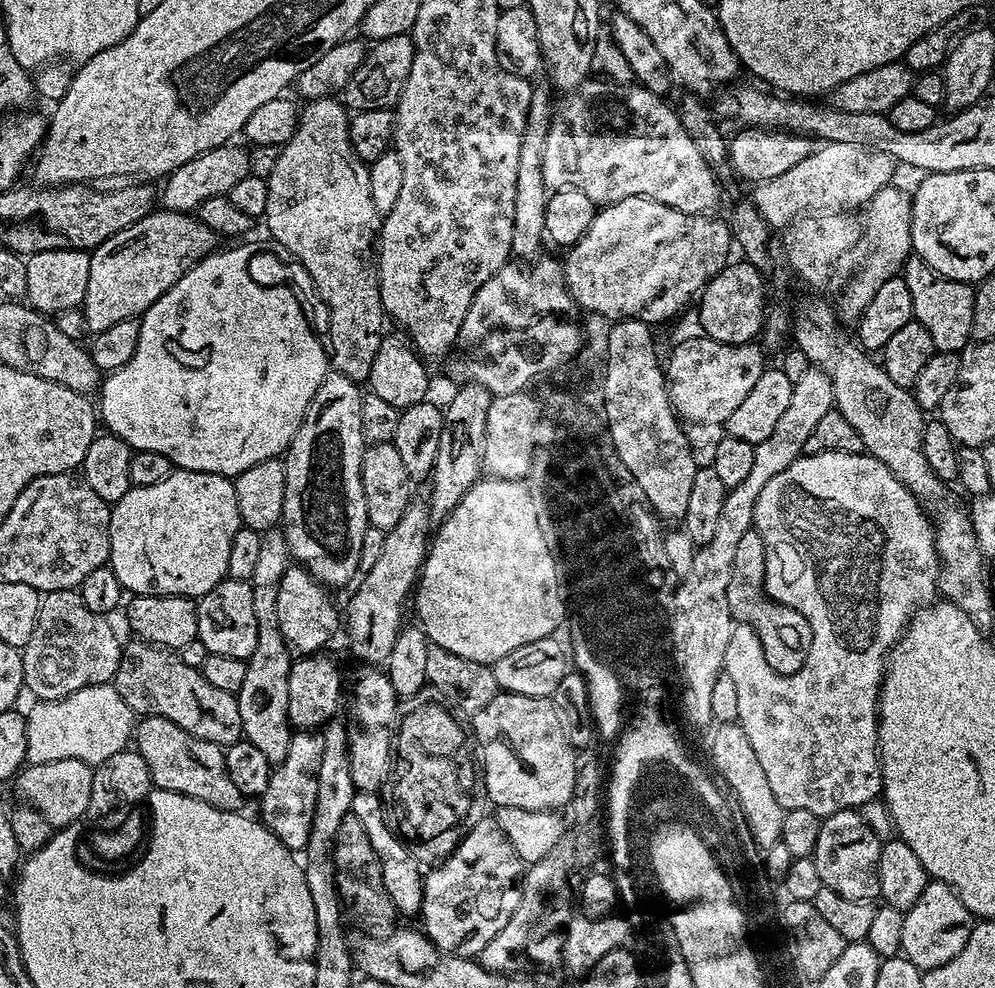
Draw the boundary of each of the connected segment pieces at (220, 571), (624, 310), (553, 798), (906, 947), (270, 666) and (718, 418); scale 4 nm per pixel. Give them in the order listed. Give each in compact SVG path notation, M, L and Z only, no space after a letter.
M174 470L154 486L129 488L117 504L111 505L110 567L125 593L138 596L187 596L199 598L218 586L228 575L226 561L234 534L242 527L238 514L236 485L229 477L209 472Z
M642 196L634 198L622 198L622 202L617 204L605 204L599 209L594 218L594 222L590 222L590 230L586 230L586 234L582 234L582 238L577 244L567 249L566 255L563 257L562 267L564 269L564 281L568 283L568 292L572 295L573 301L577 305L580 304L588 312L597 312L600 316L605 316L608 322L617 320L625 320L626 318L638 318L642 322L659 326L663 320L672 320L684 306L692 299L703 292L704 287L712 280L712 277L718 275L723 270L725 264L729 263L730 256L728 251L733 251L734 241L732 239L732 229L727 223L724 224L720 220L715 220L712 214L686 214L682 210L674 210L670 206L666 206L662 202L654 202L653 200L645 200Z
M500 692L490 702L486 702L482 710L474 713L471 720L476 727L476 744L480 747L478 760L482 765L482 788L483 791L484 788L488 791L488 796L493 800L496 808L518 806L518 810L555 812L567 806L576 785L578 752L566 738L562 730L562 722L558 722L558 714L551 699Z
M929 879L926 890L918 894L918 902L904 913L901 953L921 970L946 966L946 962L950 962L950 958L956 957L962 946L966 946L973 927L973 914L962 898L958 898L958 894L954 894L954 890L941 880Z
M277 526L261 532L260 537L262 546L258 550L258 562L250 581L254 594L254 618L258 618L258 642L254 646L254 654L247 659L242 690L235 693L235 697L238 714L242 714L243 739L258 746L260 753L275 766L286 758L294 731L288 722L290 670L294 656L278 626L278 586L282 582L282 574L286 574L290 567L290 557L283 527Z
M697 334L689 340L684 340L672 353L666 356L666 383L668 397L672 399L672 409L681 421L689 420L692 424L716 424L722 426L734 409L746 399L746 394L754 390L754 382L762 378L766 367L764 361L765 349L759 343L750 344L727 344L711 340L709 336Z

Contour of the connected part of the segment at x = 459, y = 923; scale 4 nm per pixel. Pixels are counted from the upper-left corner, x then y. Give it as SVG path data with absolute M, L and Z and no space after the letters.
M485 818L468 829L460 845L433 868L436 869L425 875L422 906L418 913L418 920L424 923L424 935L430 938L430 942L439 952L451 952L454 956L469 958L479 957L480 951L492 941L494 934L498 934L498 930L502 930L502 926L510 922L510 914L518 910L521 880L526 871L524 861L518 858L514 846L510 846L496 819Z

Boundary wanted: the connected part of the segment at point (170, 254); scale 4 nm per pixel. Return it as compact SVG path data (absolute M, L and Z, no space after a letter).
M153 210L146 218L106 238L106 242L90 252L90 282L86 282L82 305L87 331L95 334L106 330L106 326L114 326L114 322L143 316L182 274L190 271L203 256L217 251L216 243L216 232L195 215L167 210Z

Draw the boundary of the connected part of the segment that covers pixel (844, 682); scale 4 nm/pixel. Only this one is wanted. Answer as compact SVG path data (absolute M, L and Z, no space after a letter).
M819 452L805 456L801 454L782 474L774 474L766 486L762 486L762 494L758 494L758 502L754 506L754 518L752 519L754 530L766 542L766 582L764 589L768 591L771 600L777 600L779 604L790 606L810 622L812 641L810 642L810 654L798 670L798 674L783 676L778 674L766 662L766 654L759 646L752 648L739 648L733 646L726 650L724 670L730 674L738 693L738 722L742 730L746 730L746 738L750 738L750 746L754 749L754 755L766 774L766 782L770 782L770 794L778 800L786 810L810 810L821 818L832 816L847 808L859 810L866 802L877 799L881 795L880 783L880 743L878 742L878 705L880 702L880 686L884 683L884 670L888 654L900 640L900 635L908 627L916 608L923 609L937 595L938 581L940 579L940 560L936 557L936 534L932 530L932 522L928 519L924 507L878 462L878 458L867 455L864 452L858 454L846 454L845 452Z

